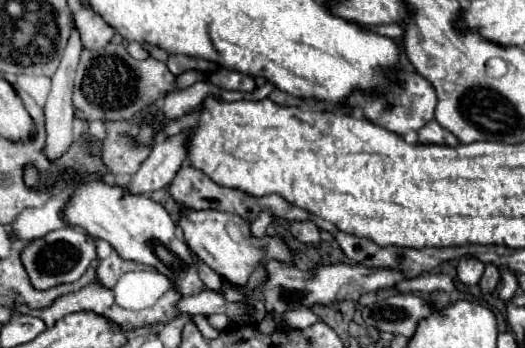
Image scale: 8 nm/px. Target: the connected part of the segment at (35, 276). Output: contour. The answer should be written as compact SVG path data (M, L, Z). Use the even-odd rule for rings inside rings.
M61 227L51 233L47 233L41 239L31 241L21 251L21 263L29 275L29 283L35 289L51 289L61 283L73 283L85 273L85 263L91 263L95 259L95 239L91 239L87 233L83 233L77 227Z

